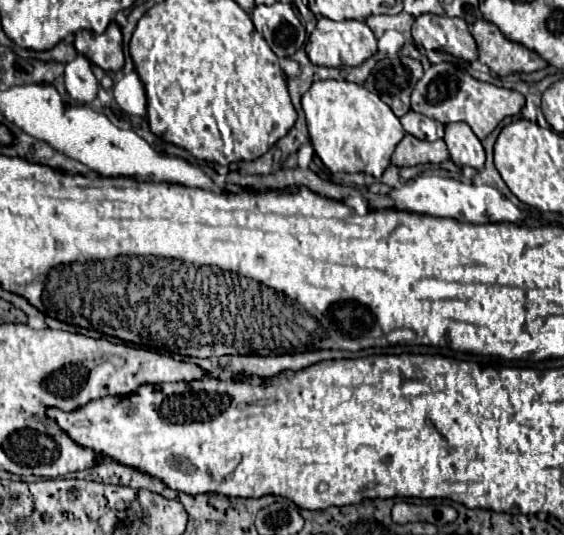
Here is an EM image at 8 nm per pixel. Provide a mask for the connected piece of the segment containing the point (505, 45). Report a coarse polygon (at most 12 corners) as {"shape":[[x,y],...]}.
{"shape":[[487,20],[473,24],[479,62],[499,76],[547,66]]}

